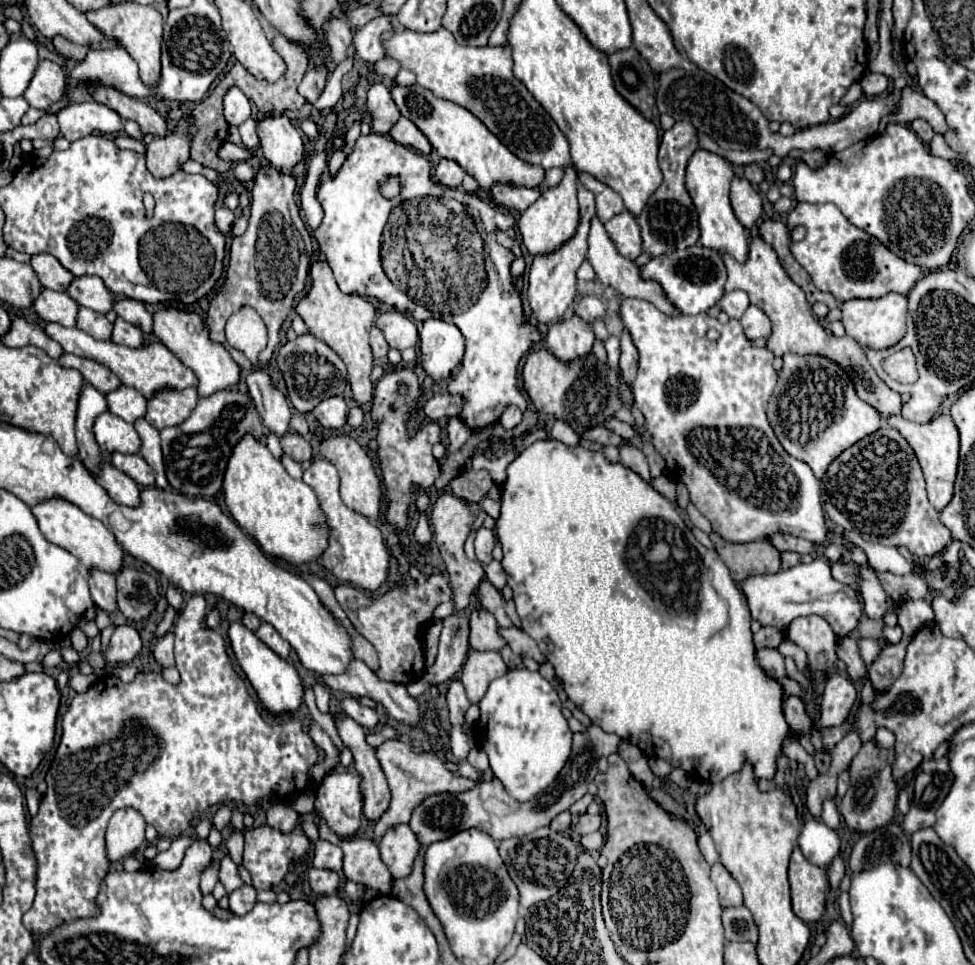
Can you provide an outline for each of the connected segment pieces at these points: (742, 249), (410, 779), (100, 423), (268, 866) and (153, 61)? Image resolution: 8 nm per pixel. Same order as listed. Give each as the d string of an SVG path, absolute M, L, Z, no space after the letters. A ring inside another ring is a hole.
M697 149L687 165L687 191L693 199L693 205L699 215L699 231L701 231L701 245L711 247L713 251L727 253L735 261L745 263L747 251L749 251L749 239L745 233L745 227L737 221L733 215L731 203L729 203L729 183L733 179L733 167L719 155Z
M399 739L385 741L375 751L375 755L377 755L377 759L381 763L381 769L387 777L387 781L389 781L389 787L391 787L391 805L385 811L385 815L379 819L379 823L375 823L375 827L373 827L373 841L375 843L381 841L381 837L385 835L387 829L391 829L395 825L401 825L401 823L409 823L411 811L425 797L429 797L433 793L461 793L461 791L467 791L467 789L475 787L473 779L467 779L467 777L461 777L461 775L455 775L453 771L449 771L445 767L443 759L439 759L433 751L415 753L409 743L403 743Z
M105 411L103 415L97 417L93 431L95 431L95 439L101 447L101 451L137 453L141 447L141 439L139 439L139 433L135 431L135 427L109 411Z
M301 825L295 827L293 833L283 835L277 829L263 827L263 829L251 829L245 833L245 853L243 853L243 867L251 873L253 887L255 889L271 889L285 877L289 863L297 857L303 857L309 849L309 839L301 831Z
M133 1L111 3L97 11L87 11L87 19L105 35L115 37L123 49L137 61L139 75L145 85L155 87L161 73L161 37L163 37L163 17L153 5L139 5Z

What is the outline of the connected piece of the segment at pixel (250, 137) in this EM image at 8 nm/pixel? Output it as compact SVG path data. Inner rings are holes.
M247 119L241 127L239 127L239 133L241 133L241 139L243 139L243 145L247 149L253 149L259 145L259 137L257 137L257 131L255 131L255 119Z

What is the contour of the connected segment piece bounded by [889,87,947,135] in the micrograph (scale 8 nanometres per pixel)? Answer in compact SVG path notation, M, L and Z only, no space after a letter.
M905 87L903 95L901 95L897 117L889 117L889 121L905 125L915 119L925 119L935 133L941 133L941 135L947 133L947 123L945 123L943 113L939 111L939 107L935 107L935 103L931 103L925 95Z

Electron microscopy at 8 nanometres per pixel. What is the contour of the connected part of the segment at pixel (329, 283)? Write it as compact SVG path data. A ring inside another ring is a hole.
M317 261L311 265L311 279L313 279L311 291L307 293L305 299L301 299L301 303L295 307L295 311L301 315L301 319L309 327L309 331L317 339L325 341L345 361L347 371L349 371L349 385L351 385L355 401L359 405L369 403L373 399L373 383L369 379L371 369L373 369L369 329L373 327L373 323L377 319L377 311L365 297L345 295L337 287L331 267L325 261Z

